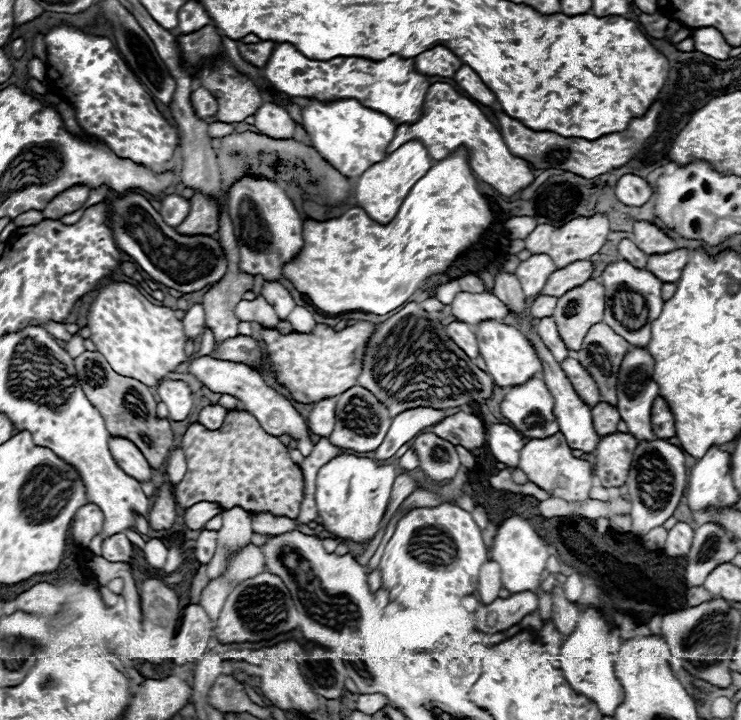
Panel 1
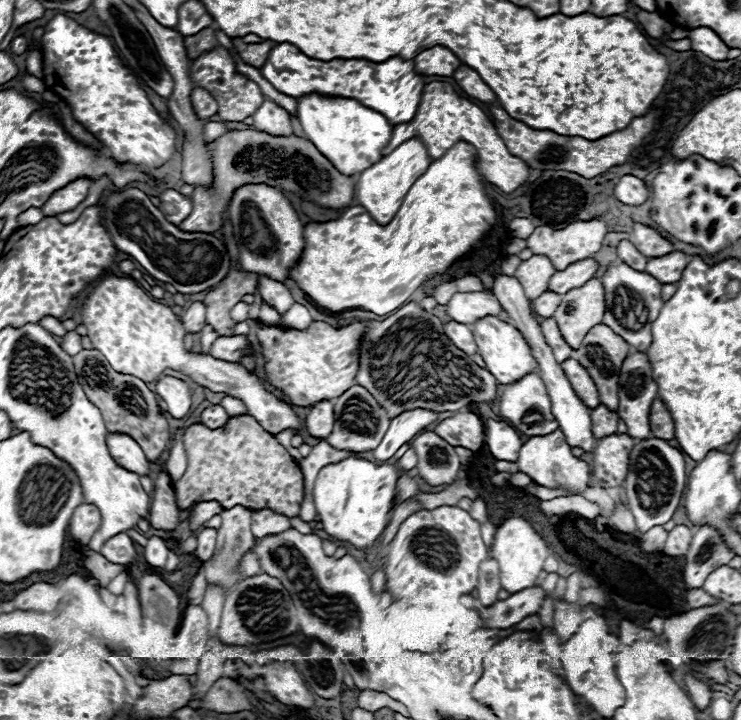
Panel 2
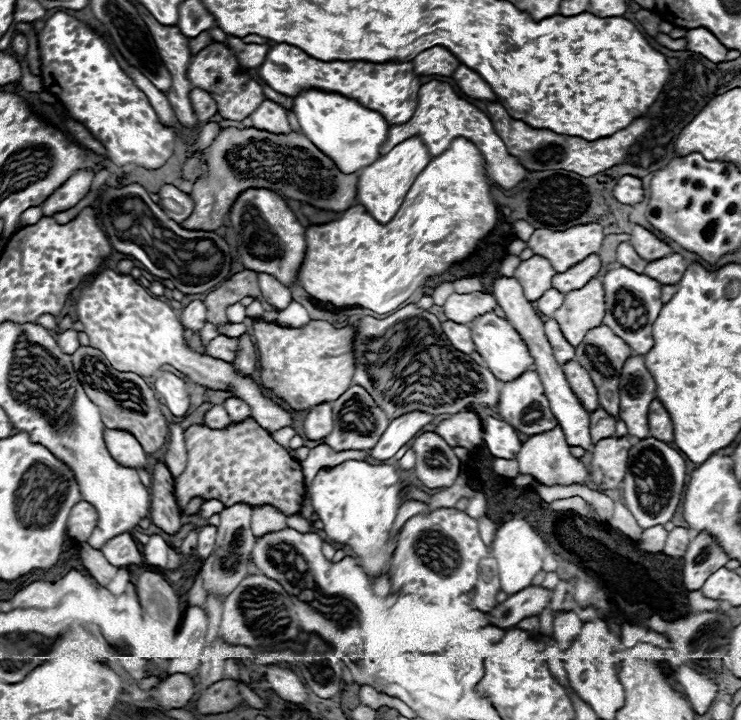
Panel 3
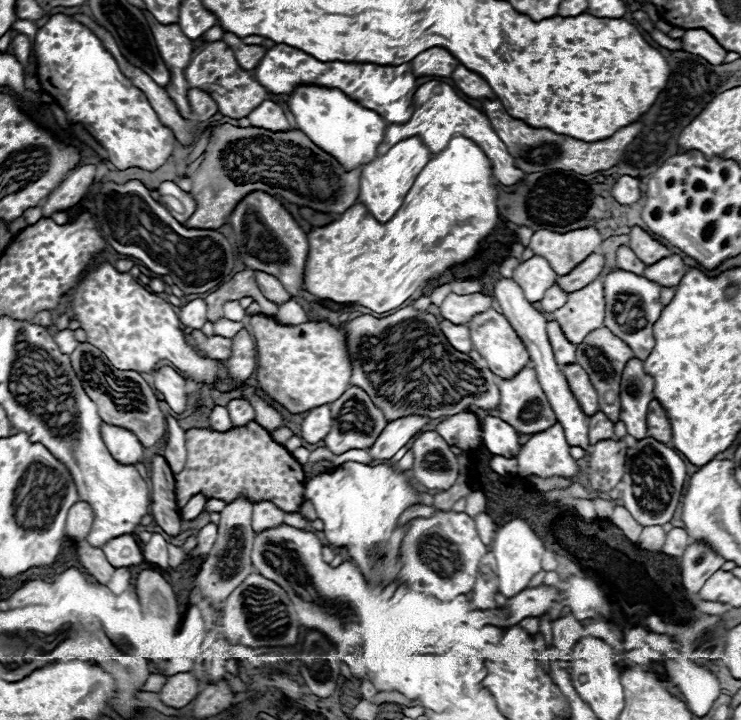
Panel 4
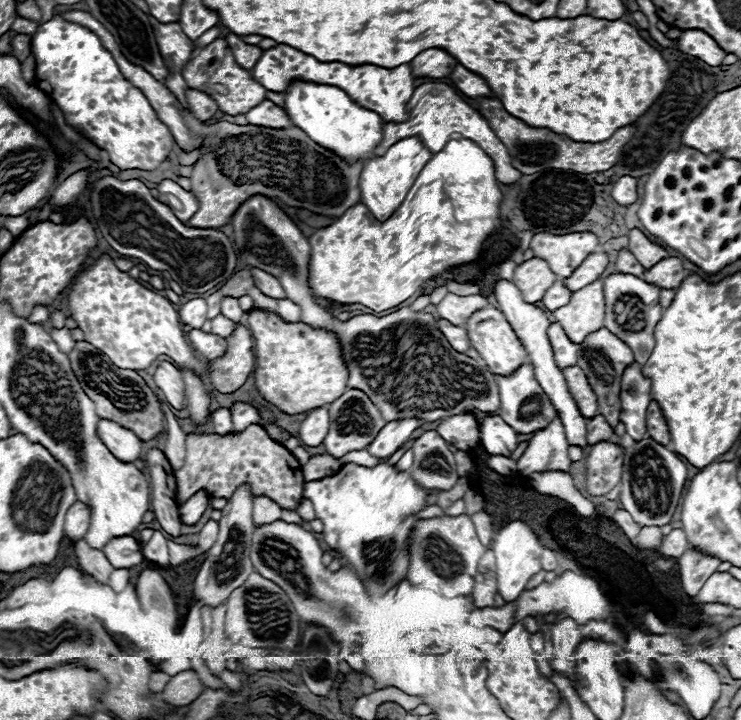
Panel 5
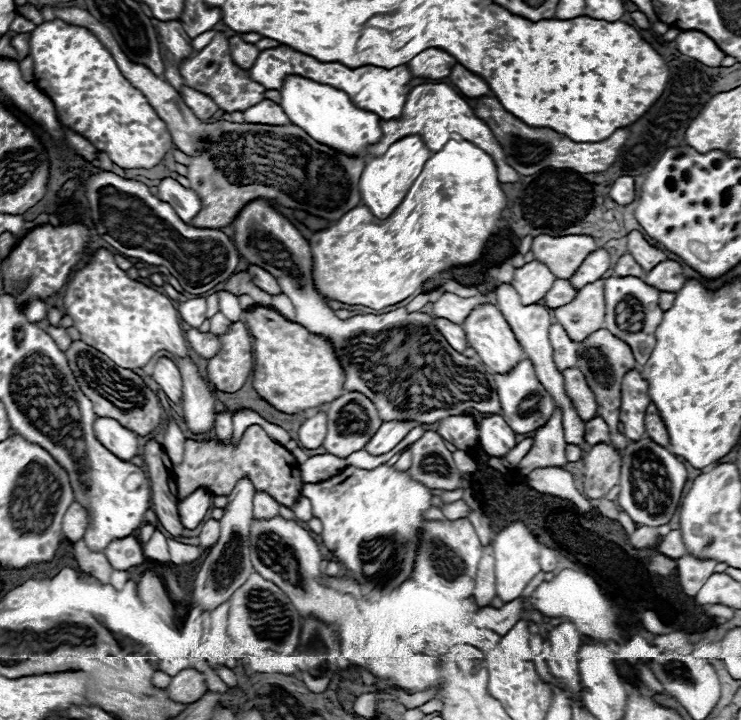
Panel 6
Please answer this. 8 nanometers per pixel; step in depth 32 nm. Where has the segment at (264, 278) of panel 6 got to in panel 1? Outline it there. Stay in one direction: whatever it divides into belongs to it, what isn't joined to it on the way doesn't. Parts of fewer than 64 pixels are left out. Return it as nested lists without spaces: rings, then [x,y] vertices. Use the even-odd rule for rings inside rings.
[[[266,282],[266,284],[262,286],[262,294],[264,294],[264,298],[268,300],[268,304],[274,306],[274,310],[276,310],[276,314],[278,314],[280,320],[286,320],[288,314],[290,314],[290,312],[294,310],[294,306],[296,306],[296,302],[292,300],[290,292],[288,292],[286,288],[282,288],[278,282]]]

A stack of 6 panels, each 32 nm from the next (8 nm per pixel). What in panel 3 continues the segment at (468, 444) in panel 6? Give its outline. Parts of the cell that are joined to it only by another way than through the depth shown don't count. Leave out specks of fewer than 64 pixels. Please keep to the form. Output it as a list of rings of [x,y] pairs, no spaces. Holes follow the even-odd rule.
[[[458,412],[442,420],[434,432],[450,446],[462,446],[466,450],[476,450],[484,442],[482,420],[474,412]]]

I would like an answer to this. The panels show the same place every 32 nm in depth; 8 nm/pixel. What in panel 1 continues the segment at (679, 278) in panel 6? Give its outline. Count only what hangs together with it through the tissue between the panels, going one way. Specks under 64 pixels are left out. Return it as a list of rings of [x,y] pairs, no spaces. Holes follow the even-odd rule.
[[[686,248],[680,250],[672,250],[672,252],[664,252],[664,254],[652,254],[648,258],[648,270],[652,274],[658,274],[658,278],[662,278],[662,282],[676,282],[684,270],[684,266],[688,264],[690,252]]]

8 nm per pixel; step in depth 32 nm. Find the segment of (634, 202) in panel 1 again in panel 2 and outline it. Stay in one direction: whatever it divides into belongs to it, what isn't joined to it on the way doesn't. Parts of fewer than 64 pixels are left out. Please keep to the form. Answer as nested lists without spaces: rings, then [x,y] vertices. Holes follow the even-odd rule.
[[[626,174],[618,180],[616,188],[614,188],[614,196],[622,202],[622,204],[628,204],[628,206],[640,206],[648,200],[650,196],[650,188],[646,186],[646,182],[638,176],[632,176],[632,174]]]

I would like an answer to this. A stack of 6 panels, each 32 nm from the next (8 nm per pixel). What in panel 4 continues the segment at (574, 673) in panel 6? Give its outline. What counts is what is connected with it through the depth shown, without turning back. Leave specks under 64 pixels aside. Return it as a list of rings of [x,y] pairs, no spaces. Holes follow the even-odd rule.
[[[572,614],[560,616],[552,622],[552,632],[554,632],[554,646],[560,652],[558,662],[562,668],[566,668],[566,656],[570,654],[574,642],[580,638],[582,624]]]

